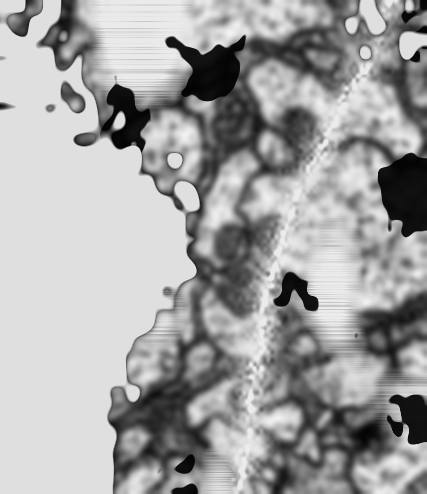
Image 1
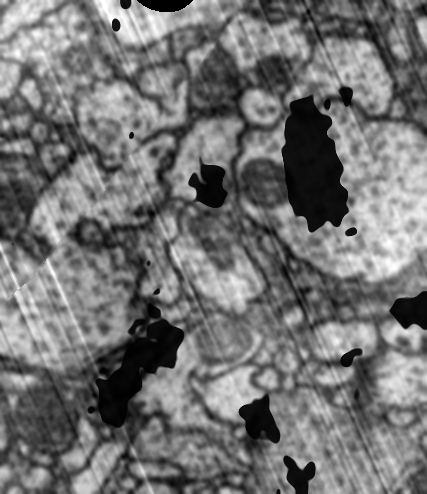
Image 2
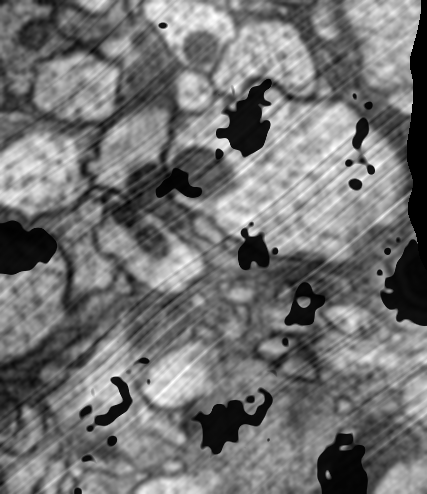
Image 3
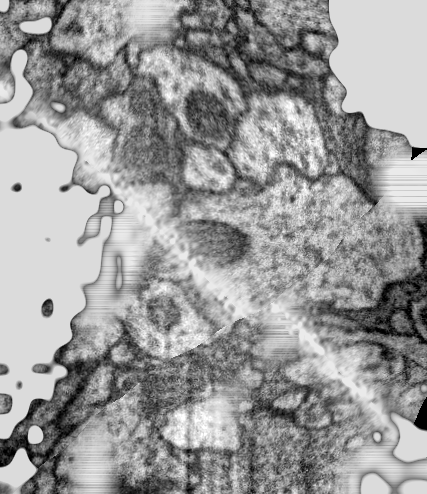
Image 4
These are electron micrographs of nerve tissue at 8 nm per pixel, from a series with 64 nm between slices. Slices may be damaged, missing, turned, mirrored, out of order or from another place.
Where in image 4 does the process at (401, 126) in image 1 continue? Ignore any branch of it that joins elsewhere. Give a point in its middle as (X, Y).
(291, 131)

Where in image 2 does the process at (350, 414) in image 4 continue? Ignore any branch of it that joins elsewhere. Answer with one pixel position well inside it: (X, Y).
(401, 418)

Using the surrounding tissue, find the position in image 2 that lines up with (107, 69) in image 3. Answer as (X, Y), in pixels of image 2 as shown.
(148, 109)

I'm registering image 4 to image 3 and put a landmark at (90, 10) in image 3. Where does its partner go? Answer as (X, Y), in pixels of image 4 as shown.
(96, 61)

